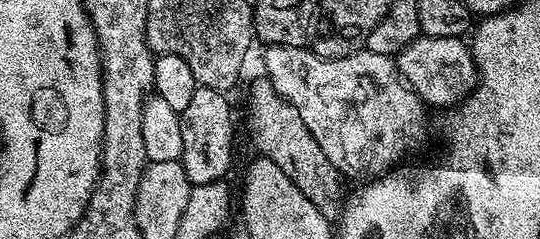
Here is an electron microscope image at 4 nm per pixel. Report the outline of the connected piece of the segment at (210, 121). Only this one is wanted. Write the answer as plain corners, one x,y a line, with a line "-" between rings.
197,86
189,106
181,112
182,156
180,163
193,186
221,181
232,166
232,106
218,90

